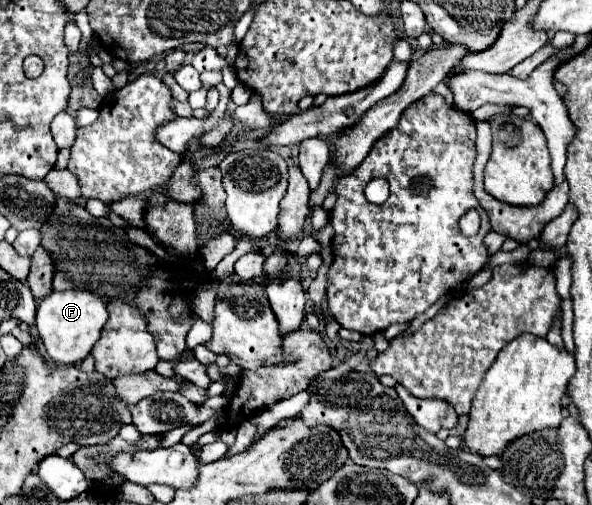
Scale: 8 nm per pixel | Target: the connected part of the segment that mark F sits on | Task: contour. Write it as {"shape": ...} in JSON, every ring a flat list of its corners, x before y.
{"shape":[[86,290,52,292,40,302,36,310,36,328,46,348,46,354,52,362,64,364,64,366,78,364,90,354,92,346,100,338,100,330,106,324,106,320,108,320,106,300,96,298]]}

